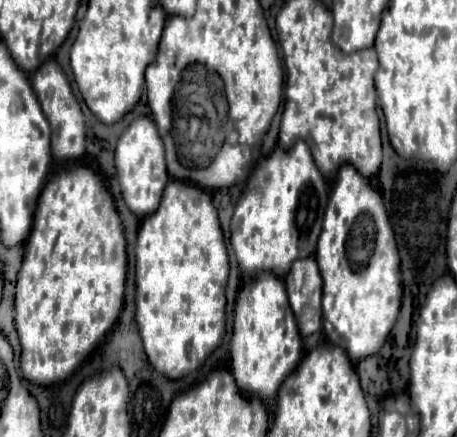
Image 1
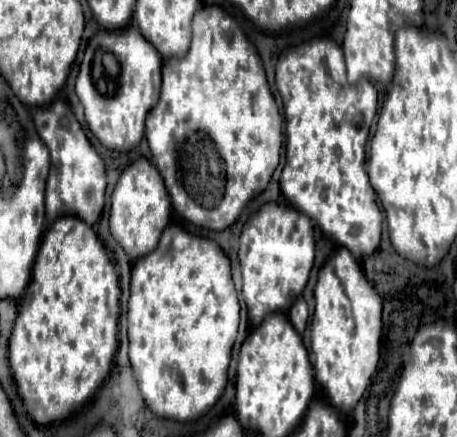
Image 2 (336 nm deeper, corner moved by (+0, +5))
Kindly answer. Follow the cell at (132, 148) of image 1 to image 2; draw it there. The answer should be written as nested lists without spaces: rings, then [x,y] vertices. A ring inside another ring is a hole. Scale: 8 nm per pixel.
[[[145,157],[135,159],[119,175],[119,181],[111,195],[109,225],[111,225],[113,237],[125,249],[125,253],[135,261],[135,259],[147,255],[147,251],[153,251],[157,247],[159,235],[161,235],[163,227],[169,223],[169,213],[171,213],[171,199],[167,195],[165,183],[163,183],[157,167]]]

